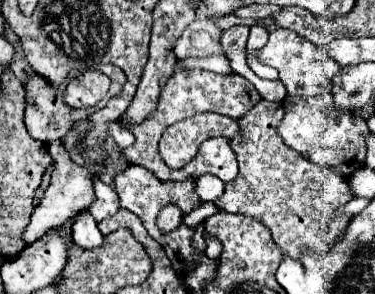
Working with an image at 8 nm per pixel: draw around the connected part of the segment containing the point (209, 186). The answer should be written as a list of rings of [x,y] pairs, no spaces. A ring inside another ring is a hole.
[[[204,175],[204,177],[198,177],[194,191],[200,197],[200,201],[214,201],[224,191],[224,183],[214,179],[212,175]]]

